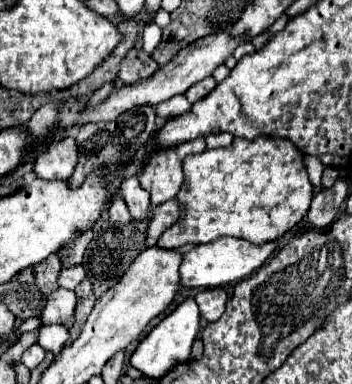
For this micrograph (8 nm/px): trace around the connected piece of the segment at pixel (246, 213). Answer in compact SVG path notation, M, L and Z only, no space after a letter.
M261 136L253 140L233 138L233 144L227 148L215 148L197 156L187 156L183 162L183 172L185 180L181 192L177 194L181 218L161 234L157 240L159 248L179 248L187 242L207 244L221 236L237 236L249 240L251 244L265 244L269 240L281 238L287 230L299 224L313 198L313 186L307 178L301 150L291 140L277 136Z

